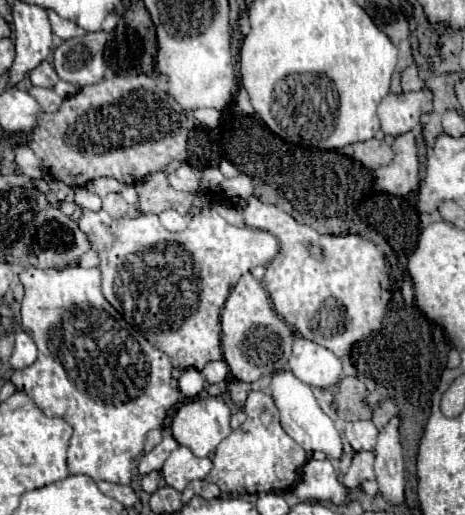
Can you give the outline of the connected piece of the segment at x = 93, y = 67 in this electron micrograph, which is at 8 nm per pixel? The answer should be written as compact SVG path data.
M92 32L62 42L54 50L54 68L58 76L78 88L96 84L104 78L104 46L106 32Z

